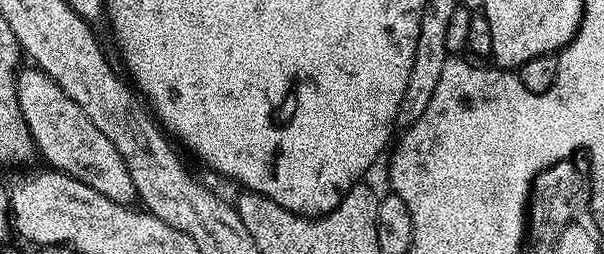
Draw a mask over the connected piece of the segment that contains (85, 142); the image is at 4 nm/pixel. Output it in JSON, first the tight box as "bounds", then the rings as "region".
{"bounds":[17,68,138,205],"region":[[[22,68],[17,75],[17,94],[23,119],[27,119],[27,127],[38,154],[42,158],[45,156],[46,166],[87,183],[99,191],[99,195],[107,195],[107,199],[120,205],[133,205],[138,200],[131,171],[127,171],[123,155],[115,151],[115,143],[111,143],[111,139],[107,139],[87,115],[83,115],[83,107],[68,97],[42,69]]]}

